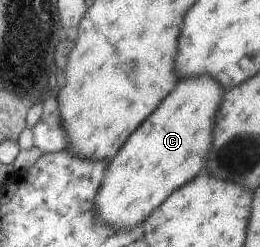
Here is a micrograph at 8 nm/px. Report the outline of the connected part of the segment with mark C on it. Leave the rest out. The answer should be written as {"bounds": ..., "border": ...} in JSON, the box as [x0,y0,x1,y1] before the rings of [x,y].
{"bounds":[98,75,225,231],"border":[[[207,75],[179,80],[174,90],[109,160],[106,179],[98,190],[99,219],[120,231],[138,227],[173,192],[199,174],[213,142],[215,112],[219,110],[223,92],[225,88]]]}

